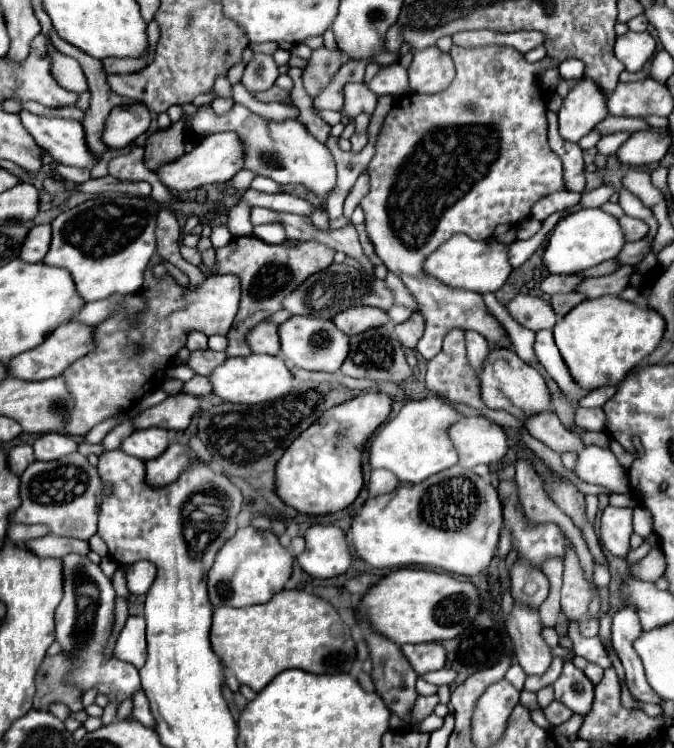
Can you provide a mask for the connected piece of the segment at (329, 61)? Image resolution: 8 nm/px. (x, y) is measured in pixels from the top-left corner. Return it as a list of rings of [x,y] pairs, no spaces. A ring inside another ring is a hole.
[[[326,46],[314,50],[312,58],[308,62],[308,68],[304,70],[306,92],[314,98],[314,94],[318,94],[318,90],[322,86],[326,86],[326,82],[330,82],[330,78],[334,76],[334,72],[344,62],[346,62],[346,56],[340,50],[328,50]]]

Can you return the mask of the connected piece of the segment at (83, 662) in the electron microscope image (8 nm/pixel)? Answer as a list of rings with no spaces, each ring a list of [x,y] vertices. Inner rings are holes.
[[[66,554],[60,558],[62,574],[64,574],[64,598],[56,608],[56,640],[74,660],[74,668],[70,672],[70,682],[82,690],[98,688],[98,692],[108,694],[110,700],[124,700],[140,690],[140,674],[134,666],[110,658],[104,660],[104,648],[114,624],[114,588],[112,580],[104,576],[98,564],[90,562],[82,554]]]

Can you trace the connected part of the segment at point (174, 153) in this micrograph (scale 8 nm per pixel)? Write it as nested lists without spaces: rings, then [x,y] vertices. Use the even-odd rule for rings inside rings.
[[[184,118],[174,122],[168,130],[154,132],[144,146],[144,164],[148,170],[158,170],[168,162],[178,160],[184,154]]]

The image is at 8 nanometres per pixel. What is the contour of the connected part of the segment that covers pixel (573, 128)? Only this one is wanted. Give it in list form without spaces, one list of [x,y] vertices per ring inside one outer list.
[[[588,76],[580,78],[578,84],[568,92],[558,112],[560,136],[568,142],[578,142],[582,136],[608,116],[606,92]]]

